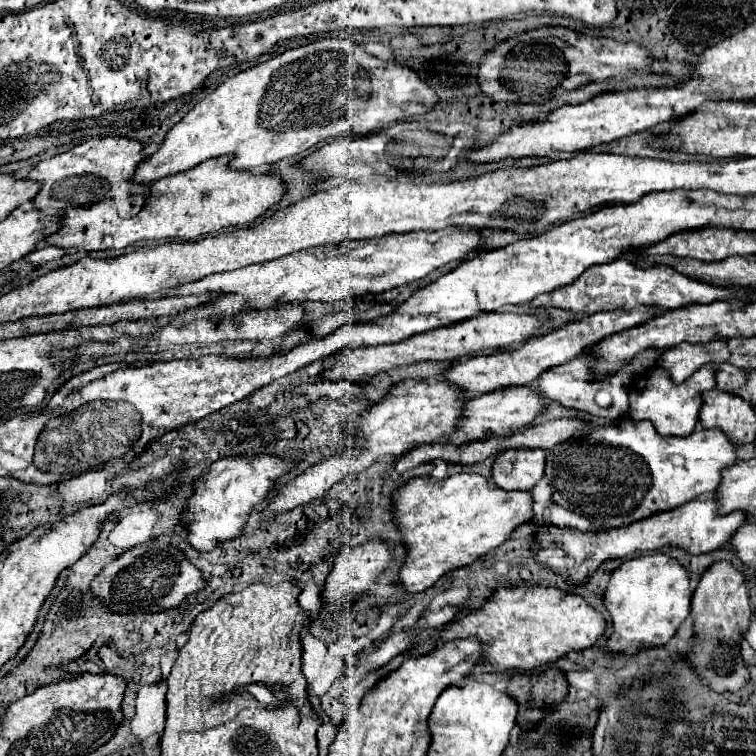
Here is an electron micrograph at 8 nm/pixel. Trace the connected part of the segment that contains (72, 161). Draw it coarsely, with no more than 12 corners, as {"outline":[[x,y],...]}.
{"outline":[[95,138],[25,176],[41,184],[33,208],[113,200],[139,210],[131,182],[145,158],[137,140]]}

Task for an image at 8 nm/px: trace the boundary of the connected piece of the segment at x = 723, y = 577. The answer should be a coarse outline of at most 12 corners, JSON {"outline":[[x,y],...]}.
{"outline":[[727,560],[701,576],[691,614],[703,640],[749,626],[745,576]]}

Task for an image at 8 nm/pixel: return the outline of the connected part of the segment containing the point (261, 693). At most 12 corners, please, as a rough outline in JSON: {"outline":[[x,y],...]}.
{"outline":[[247,684],[235,690],[237,694],[249,692],[259,702],[279,706],[285,698],[279,698],[269,686]]}

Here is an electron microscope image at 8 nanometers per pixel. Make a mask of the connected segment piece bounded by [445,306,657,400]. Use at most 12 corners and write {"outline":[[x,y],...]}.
{"outline":[[655,306],[589,314],[545,336],[455,362],[467,400],[529,386],[603,338],[649,322]]}

